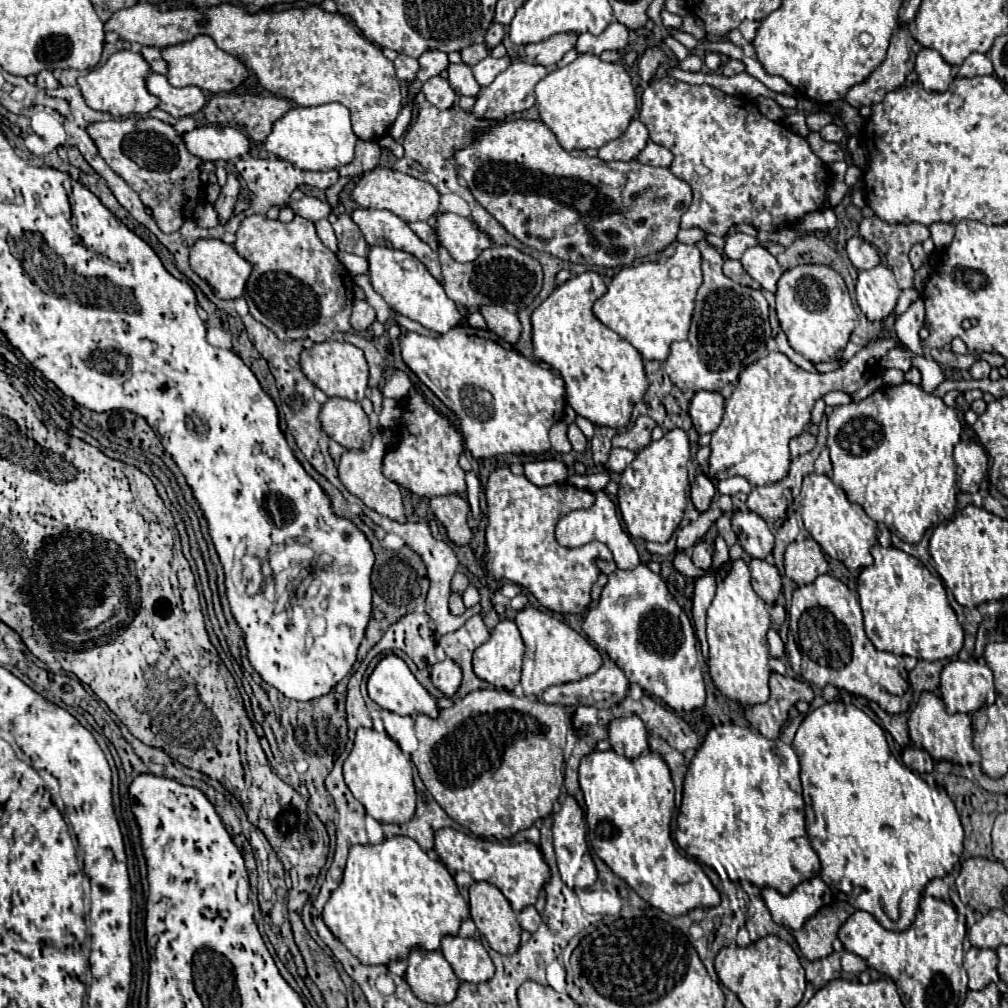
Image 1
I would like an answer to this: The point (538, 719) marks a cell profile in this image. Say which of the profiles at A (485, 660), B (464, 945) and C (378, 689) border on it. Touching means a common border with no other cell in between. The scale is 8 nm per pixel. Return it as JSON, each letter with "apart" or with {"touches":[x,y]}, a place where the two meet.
{"A":{"touches":[503,689]},"B":"apart","C":{"touches":[427,715]}}

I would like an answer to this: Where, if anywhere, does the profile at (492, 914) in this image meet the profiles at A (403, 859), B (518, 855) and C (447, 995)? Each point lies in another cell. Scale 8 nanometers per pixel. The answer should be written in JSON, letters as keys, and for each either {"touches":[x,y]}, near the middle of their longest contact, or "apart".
{"A":{"touches":[469,910]},"B":{"touches":[499,891]},"C":"apart"}

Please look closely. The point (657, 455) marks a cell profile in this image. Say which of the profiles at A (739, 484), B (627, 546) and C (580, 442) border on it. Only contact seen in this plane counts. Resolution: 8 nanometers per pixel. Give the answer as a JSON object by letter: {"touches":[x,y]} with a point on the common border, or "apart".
{"A":"apart","B":{"touches":[628,535]},"C":"apart"}

